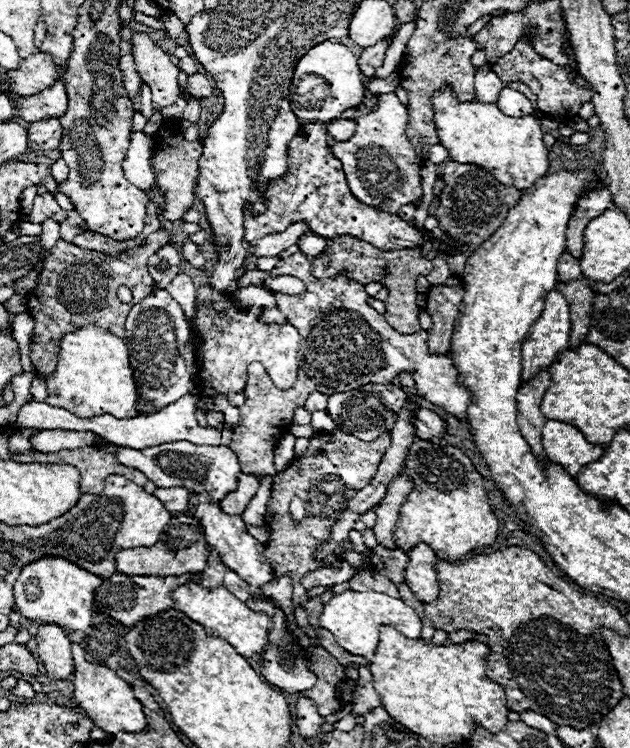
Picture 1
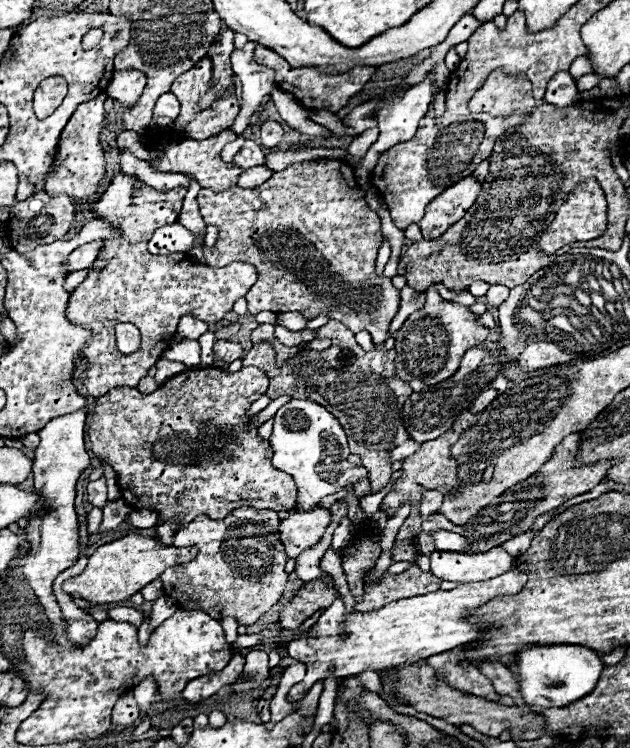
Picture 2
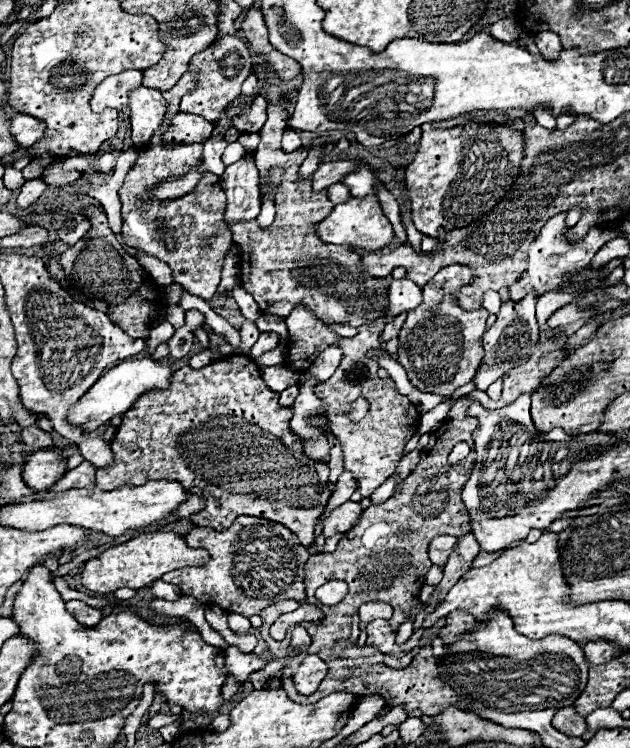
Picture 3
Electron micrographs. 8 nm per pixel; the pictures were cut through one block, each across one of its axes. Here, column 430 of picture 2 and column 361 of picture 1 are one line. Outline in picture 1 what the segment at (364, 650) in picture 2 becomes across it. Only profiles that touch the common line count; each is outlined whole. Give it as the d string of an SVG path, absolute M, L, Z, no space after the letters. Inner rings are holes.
M346 590L342 594L332 596L326 602L318 622L322 628L330 630L336 636L336 642L344 650L348 650L356 656L366 656L366 658L370 654L374 654L374 650L376 650L378 628L382 624L398 628L398 632L402 632L408 638L420 638L420 630L422 630L422 622L418 618L418 614L410 606L406 606L400 598L392 598L392 596L386 596L380 592L356 592L356 590Z

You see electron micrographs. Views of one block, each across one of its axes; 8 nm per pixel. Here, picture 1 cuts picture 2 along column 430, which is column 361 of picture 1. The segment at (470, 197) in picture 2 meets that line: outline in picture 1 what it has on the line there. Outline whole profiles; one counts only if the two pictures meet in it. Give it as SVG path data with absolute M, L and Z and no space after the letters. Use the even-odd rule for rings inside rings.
M300 124L298 134L290 140L288 148L286 148L286 156L288 156L288 174L284 174L278 180L272 180L266 188L266 212L262 214L254 214L252 206L244 206L244 236L250 242L252 238L260 238L260 234L274 234L274 232L282 232L286 230L286 226L290 226L292 222L306 222L308 230L324 236L324 238L334 238L340 234L350 234L356 236L360 240L370 242L372 246L376 246L378 250L402 250L402 248L412 248L412 246L422 246L422 234L408 222L404 222L400 216L396 214L388 214L388 212L380 212L364 202L360 202L358 198L352 196L352 192L348 190L348 182L346 182L346 174L342 170L342 164L338 158L334 158L332 148L326 142L326 128L324 124Z

